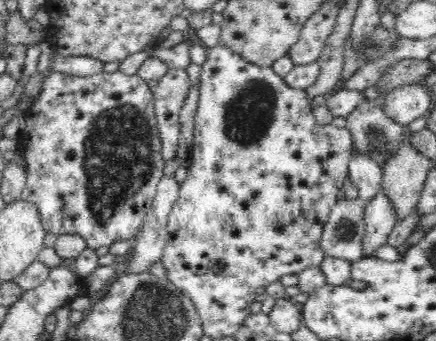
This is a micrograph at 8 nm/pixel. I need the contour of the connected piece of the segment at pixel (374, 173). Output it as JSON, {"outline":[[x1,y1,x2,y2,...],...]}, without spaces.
{"outline":[[354,147,348,168,348,176,358,188,358,196,365,203,370,202,381,190,382,167,368,155,357,152]]}

